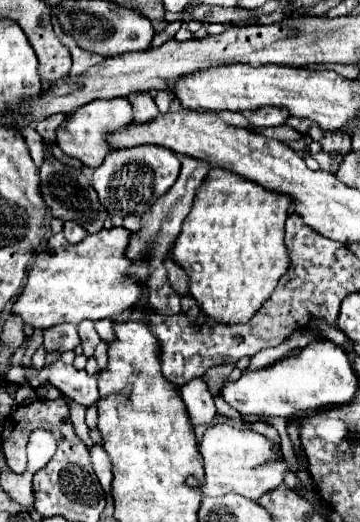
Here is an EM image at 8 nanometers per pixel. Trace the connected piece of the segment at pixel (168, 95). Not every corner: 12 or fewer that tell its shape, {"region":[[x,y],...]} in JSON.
{"region":[[158,91],[154,101],[161,113],[167,113],[174,94]]}

